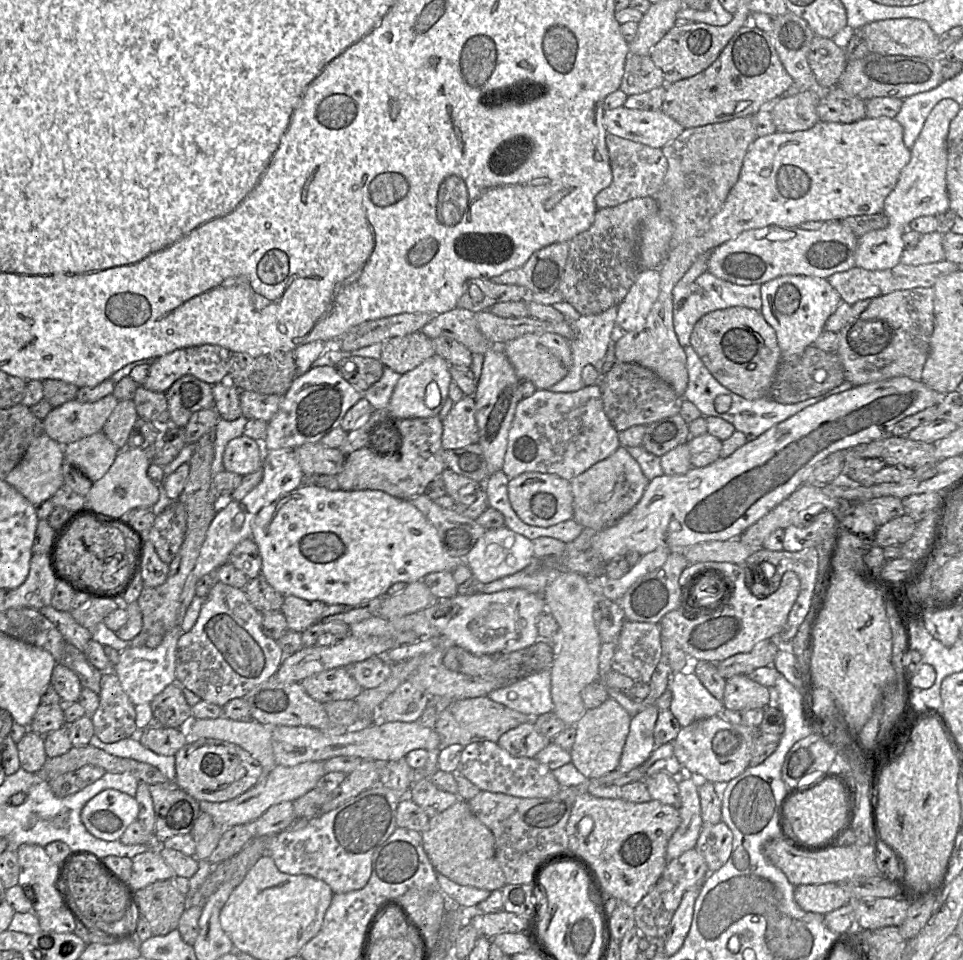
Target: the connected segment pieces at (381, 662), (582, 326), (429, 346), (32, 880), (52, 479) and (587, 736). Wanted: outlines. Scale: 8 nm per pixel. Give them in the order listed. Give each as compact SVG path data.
M372 656L364 661L351 663L344 668L363 689L372 689L390 676L391 664L384 656Z
M612 306L602 313L585 315L581 316L576 321L569 321L574 331L574 337L569 340L572 353L572 364L567 375L547 390L551 392L575 392L584 388L585 385L581 379L581 372L586 365L592 365L598 371L600 381L611 332L616 325L617 311L618 306Z
M421 331L394 337L381 343L380 361L401 375L436 354L432 339Z
M23 844L16 849L18 861L20 865L20 876L18 885L24 889L28 888L29 894L34 898L35 907L34 913L36 915L47 914L56 909L64 908L66 910L63 891L61 888L61 871L60 866L57 865L47 854L44 847L35 844Z
M43 432L32 441L21 461L8 473L4 481L33 505L39 504L50 499L64 485L64 461L64 447Z
M614 699L588 709L575 724L576 736L570 750L571 763L587 779L596 779L618 768L632 716Z

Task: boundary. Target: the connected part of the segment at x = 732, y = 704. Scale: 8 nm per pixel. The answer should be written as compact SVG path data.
M747 675L726 679L722 703L732 710L766 708L773 703L773 688L751 680Z

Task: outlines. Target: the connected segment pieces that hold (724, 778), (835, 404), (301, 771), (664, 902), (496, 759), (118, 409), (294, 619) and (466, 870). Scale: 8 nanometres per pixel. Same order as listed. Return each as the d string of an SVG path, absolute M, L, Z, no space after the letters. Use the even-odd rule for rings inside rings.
M716 715L681 727L672 741L674 755L685 773L712 783L728 783L750 766L752 743L757 728L733 724Z
M905 376L853 386L847 391L834 394L773 426L727 458L720 457L705 467L692 467L683 475L663 474L655 477L649 481L641 499L629 512L593 536L590 550L608 563L615 558L625 558L626 554L632 552L645 555L658 548L680 550L700 542L736 539L808 482L813 467L829 454L889 436L897 422L927 407L938 405L942 396L944 395L930 389L922 381Z
M308 761L295 766L277 765L267 777L240 796L225 802L200 801L200 810L209 814L215 826L231 828L257 820L268 808L285 801L294 802L309 791L315 789L317 782L324 775L323 761Z
M695 848L668 862L657 883L634 908L635 924L640 933L645 937L663 937L665 940L667 929L683 894L695 885L702 885L709 873L705 859Z
M490 741L474 742L465 746L456 773L476 785L480 791L519 798L548 798L561 788L546 765L535 758L514 758L497 743Z
M133 400L118 402L102 432L120 451L127 448L130 432L138 419L138 414Z
M289 595L284 596L281 612L286 618L288 629L302 633L318 622L326 606L320 601L308 601Z
M458 799L451 807L429 819L421 833L423 849L437 873L462 886L492 892L506 885L496 859L492 832L473 814L467 801Z

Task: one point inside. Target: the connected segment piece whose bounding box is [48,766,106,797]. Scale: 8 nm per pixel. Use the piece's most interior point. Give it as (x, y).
(66, 784)

